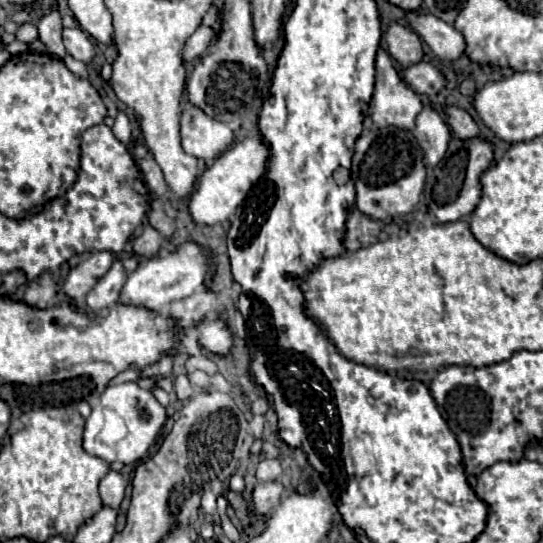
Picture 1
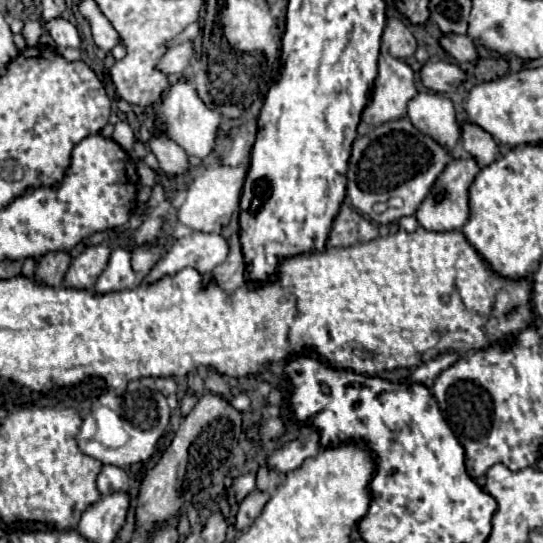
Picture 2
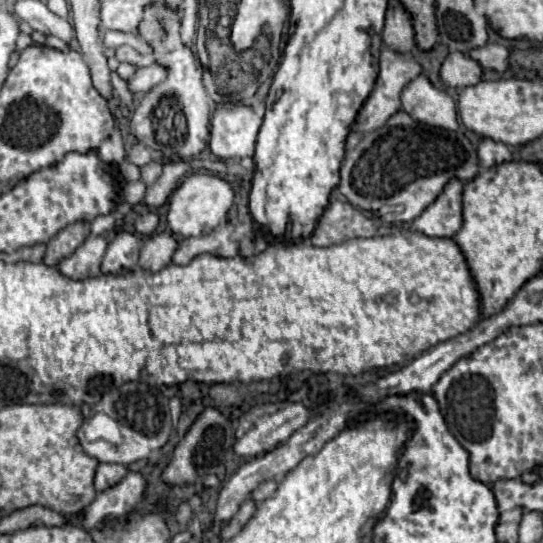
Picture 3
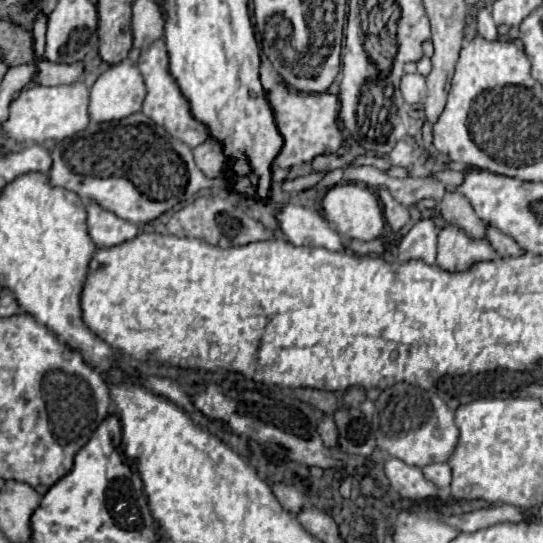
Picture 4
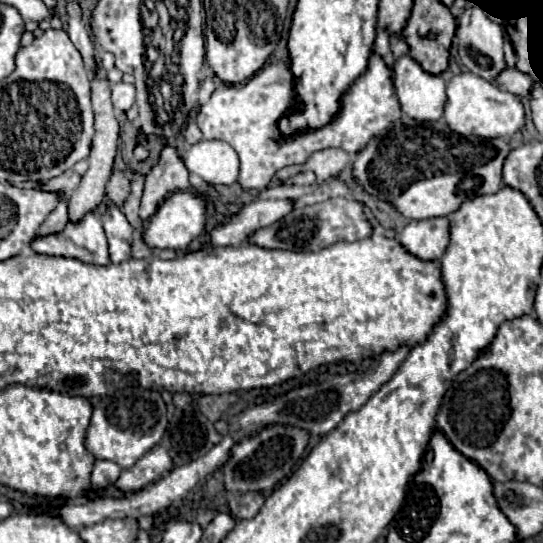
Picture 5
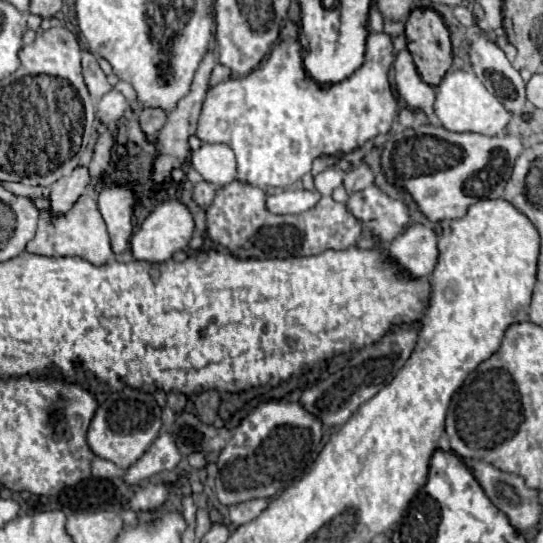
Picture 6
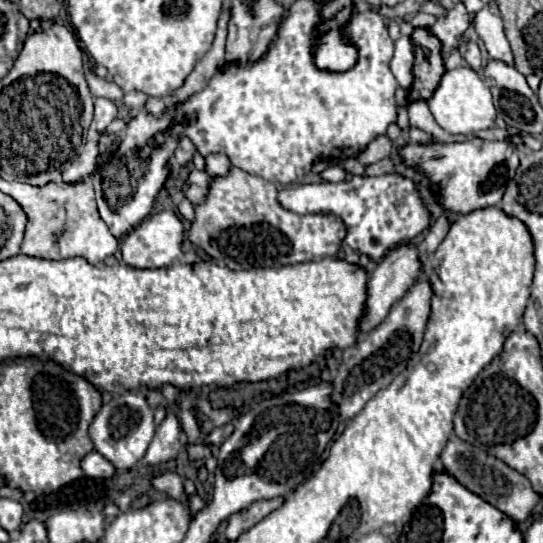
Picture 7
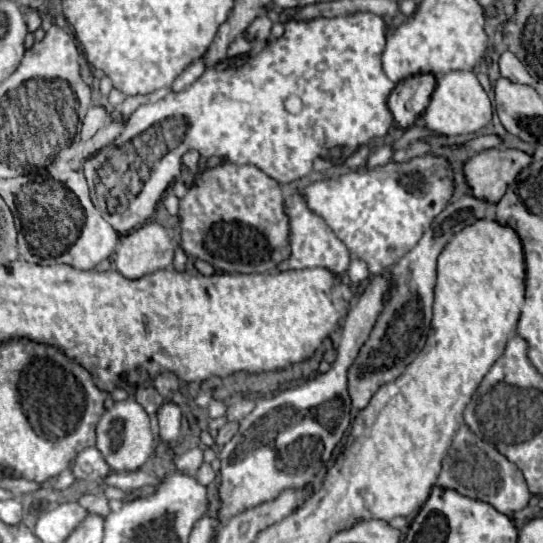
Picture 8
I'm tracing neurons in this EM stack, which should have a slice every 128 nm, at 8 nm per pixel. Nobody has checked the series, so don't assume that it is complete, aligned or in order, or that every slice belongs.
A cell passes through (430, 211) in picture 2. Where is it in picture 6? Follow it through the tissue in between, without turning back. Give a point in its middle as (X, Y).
(417, 248)

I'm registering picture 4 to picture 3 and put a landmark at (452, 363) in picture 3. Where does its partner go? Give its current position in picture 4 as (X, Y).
(90, 363)

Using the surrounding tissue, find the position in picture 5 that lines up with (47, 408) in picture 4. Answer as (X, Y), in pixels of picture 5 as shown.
(495, 408)

